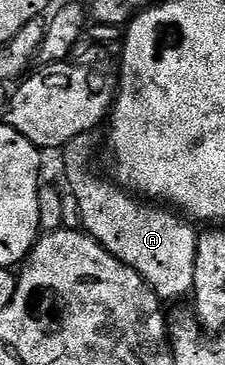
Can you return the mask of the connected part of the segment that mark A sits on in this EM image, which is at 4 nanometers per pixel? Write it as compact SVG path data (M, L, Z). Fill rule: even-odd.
M87 137L76 138L63 151L68 182L72 185L76 210L80 213L79 225L84 233L102 244L110 256L134 268L134 272L146 280L148 287L161 300L189 297L194 284L197 227L179 213L168 208L157 208L129 191L117 188L111 181L99 182L88 167L92 162L92 146L88 141Z

